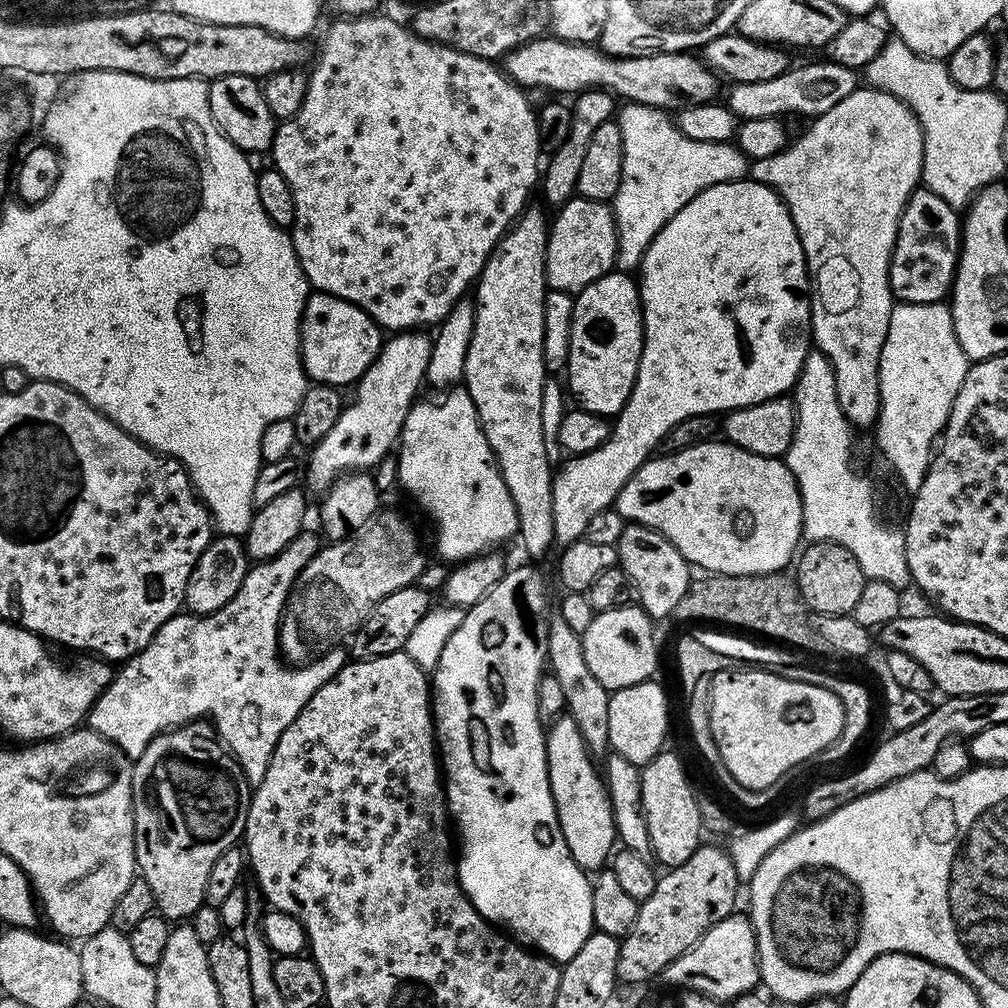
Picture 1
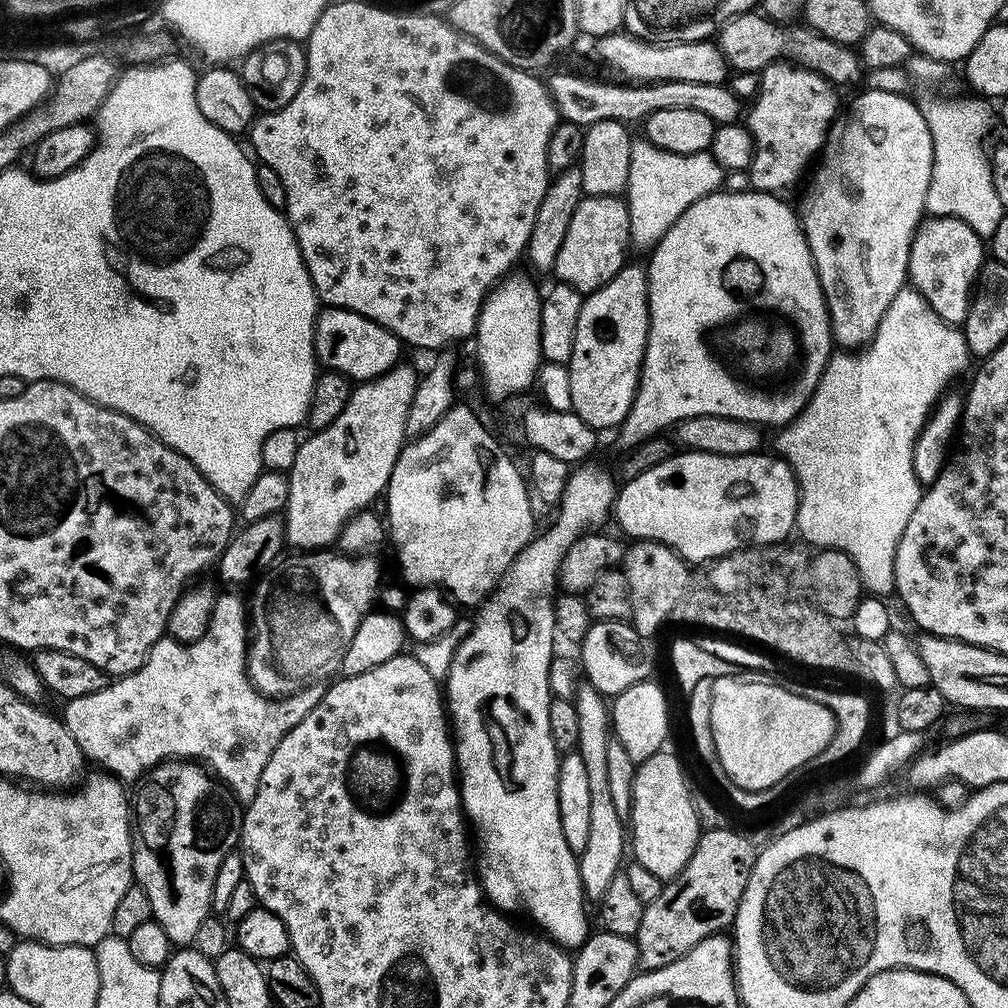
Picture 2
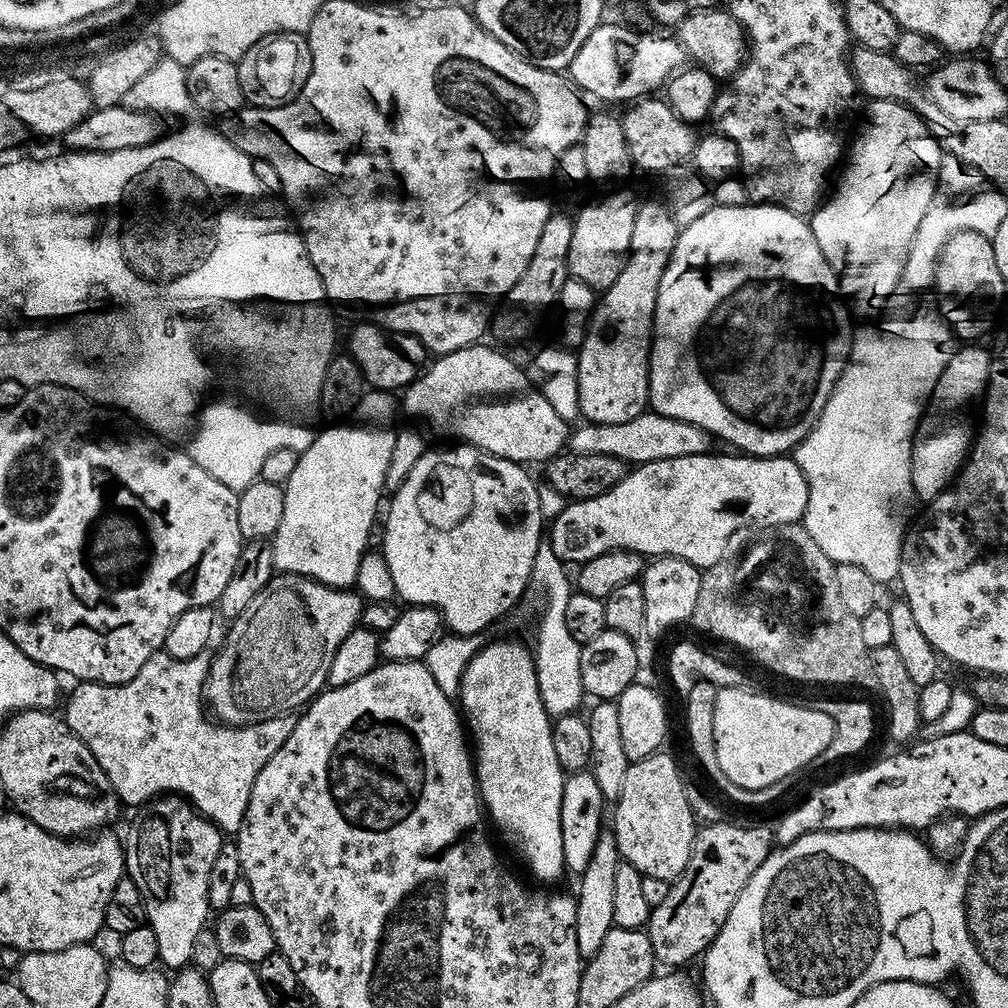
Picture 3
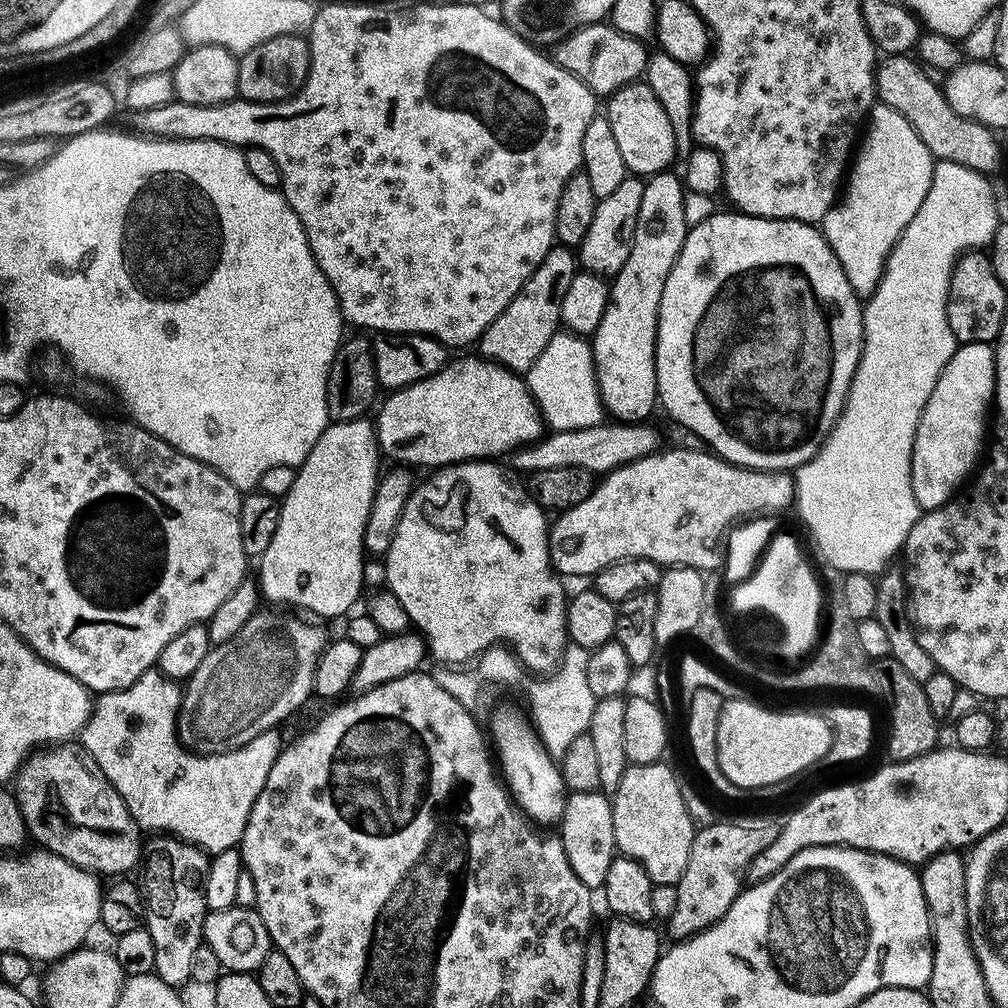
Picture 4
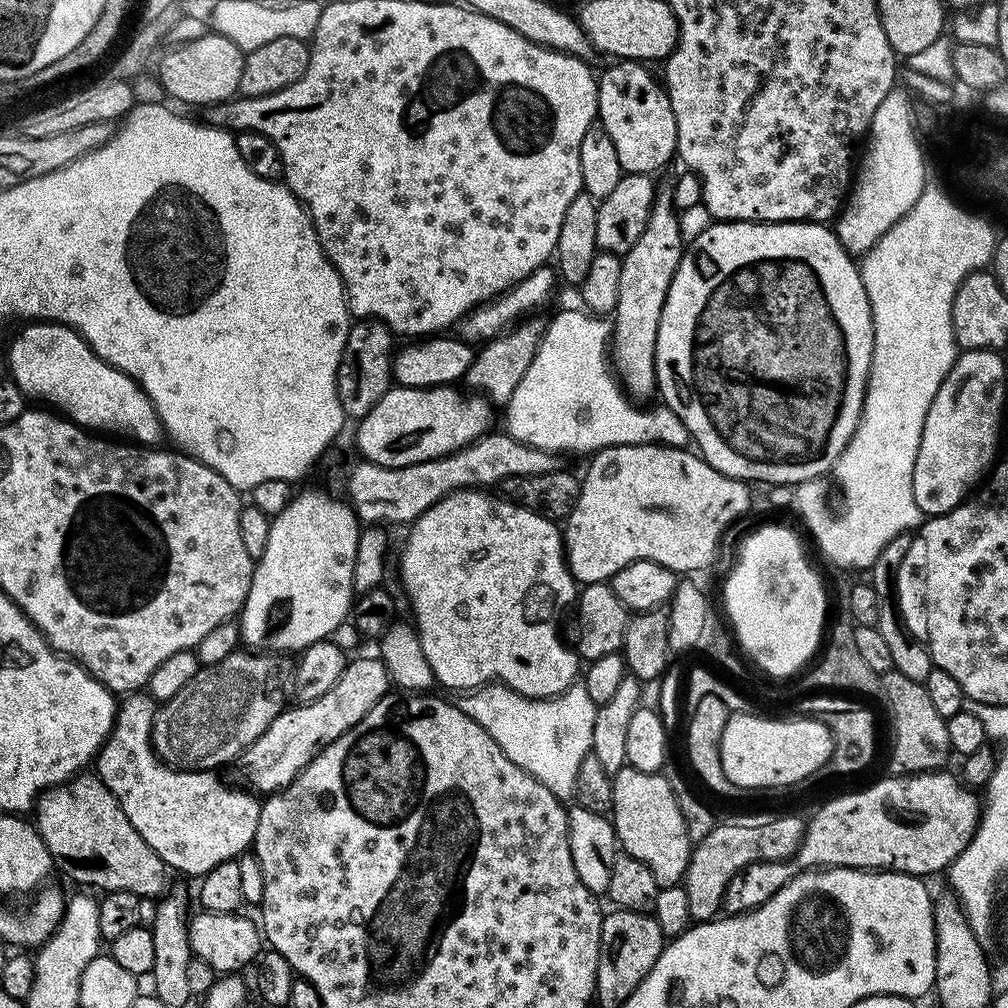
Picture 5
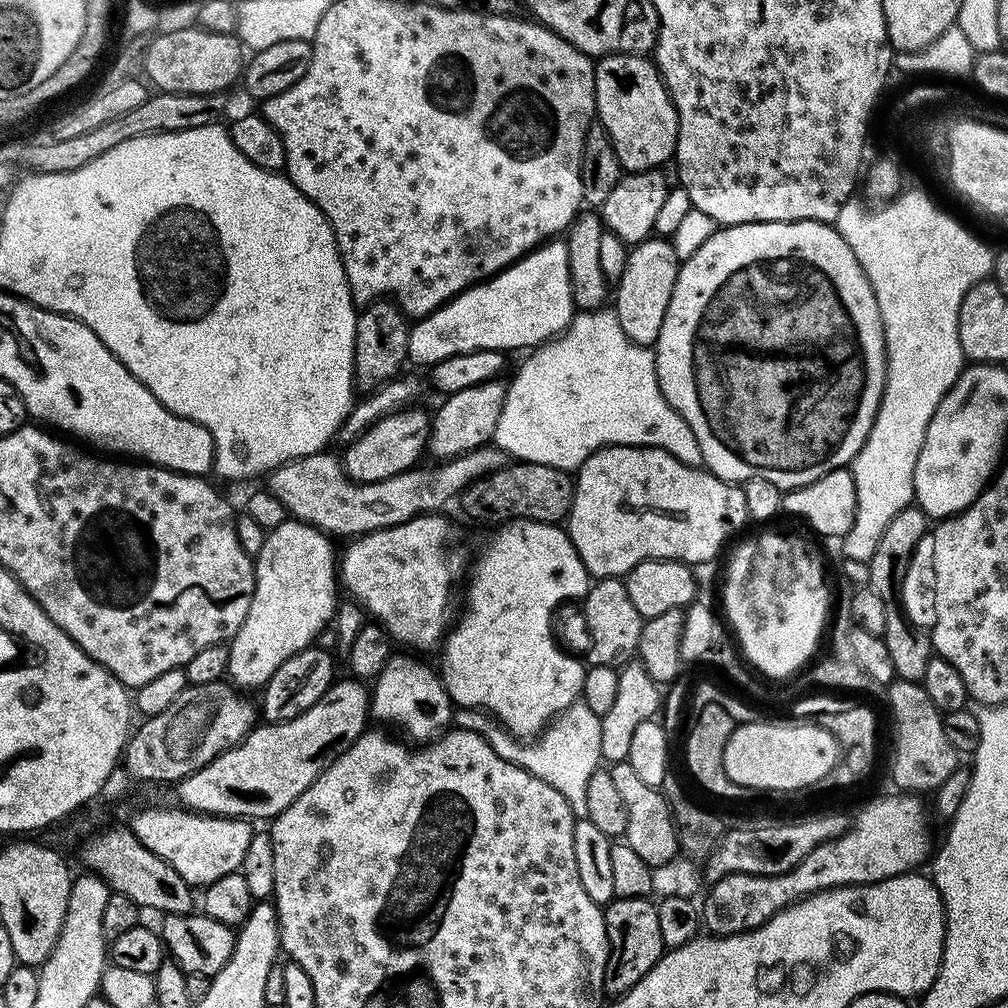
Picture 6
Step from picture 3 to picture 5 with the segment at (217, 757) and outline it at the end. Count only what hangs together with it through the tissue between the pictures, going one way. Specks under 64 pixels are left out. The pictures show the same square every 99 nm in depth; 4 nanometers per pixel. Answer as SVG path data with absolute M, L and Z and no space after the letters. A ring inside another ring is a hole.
M128 694L119 701L116 720L112 729L100 747L94 760L94 768L102 783L118 798L130 826L142 834L146 846L158 854L158 858L173 873L202 878L214 866L230 862L245 855L253 847L252 839L258 830L258 814L261 801L251 791L240 788L227 788L219 780L215 771L186 772L183 768L174 768L157 756L152 747L152 723L156 721L157 701L147 694Z

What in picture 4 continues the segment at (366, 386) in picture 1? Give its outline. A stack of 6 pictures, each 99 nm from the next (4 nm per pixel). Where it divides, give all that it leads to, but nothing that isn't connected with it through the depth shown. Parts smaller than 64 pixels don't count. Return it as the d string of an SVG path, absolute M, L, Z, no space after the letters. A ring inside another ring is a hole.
M371 419L338 420L329 423L327 430L318 438L318 442L314 442L314 450L310 450L310 454L304 459L304 463L296 468L294 486L290 486L288 493L282 497L278 530L274 530L274 542L270 542L270 546L266 546L264 555L259 557L260 576L258 575L258 583L261 597L267 603L269 600L272 604L289 604L292 608L301 608L302 611L313 612L316 616L340 616L343 612L348 614L353 611L351 608L355 606L356 599L360 596L360 591L364 592L366 588L363 580L363 564L366 559L363 532L366 530L367 516L370 514L378 477L382 472L380 460L382 461L382 453L380 445L376 443L376 430Z

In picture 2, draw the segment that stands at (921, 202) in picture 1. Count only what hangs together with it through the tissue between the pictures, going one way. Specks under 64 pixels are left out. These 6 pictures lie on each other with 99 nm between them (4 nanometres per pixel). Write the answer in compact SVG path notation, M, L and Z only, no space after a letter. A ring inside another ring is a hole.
M928 216L921 219L912 239L907 283L926 298L942 322L960 326L970 314L976 281L985 263L986 244L974 228L953 216Z

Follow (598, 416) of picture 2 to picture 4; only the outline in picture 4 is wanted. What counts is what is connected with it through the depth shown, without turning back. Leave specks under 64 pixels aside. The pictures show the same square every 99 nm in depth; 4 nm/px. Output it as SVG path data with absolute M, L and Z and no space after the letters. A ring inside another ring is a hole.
M675 171L659 172L644 180L642 206L638 210L638 226L634 230L634 242L626 266L618 270L611 281L606 314L598 322L598 330L590 337L592 361L596 371L596 384L600 387L600 401L609 417L617 416L620 422L644 422L652 411L657 411L656 395L656 327L660 321L660 299L666 290L666 278L674 270L674 262L688 237L690 225L686 222L683 179Z

